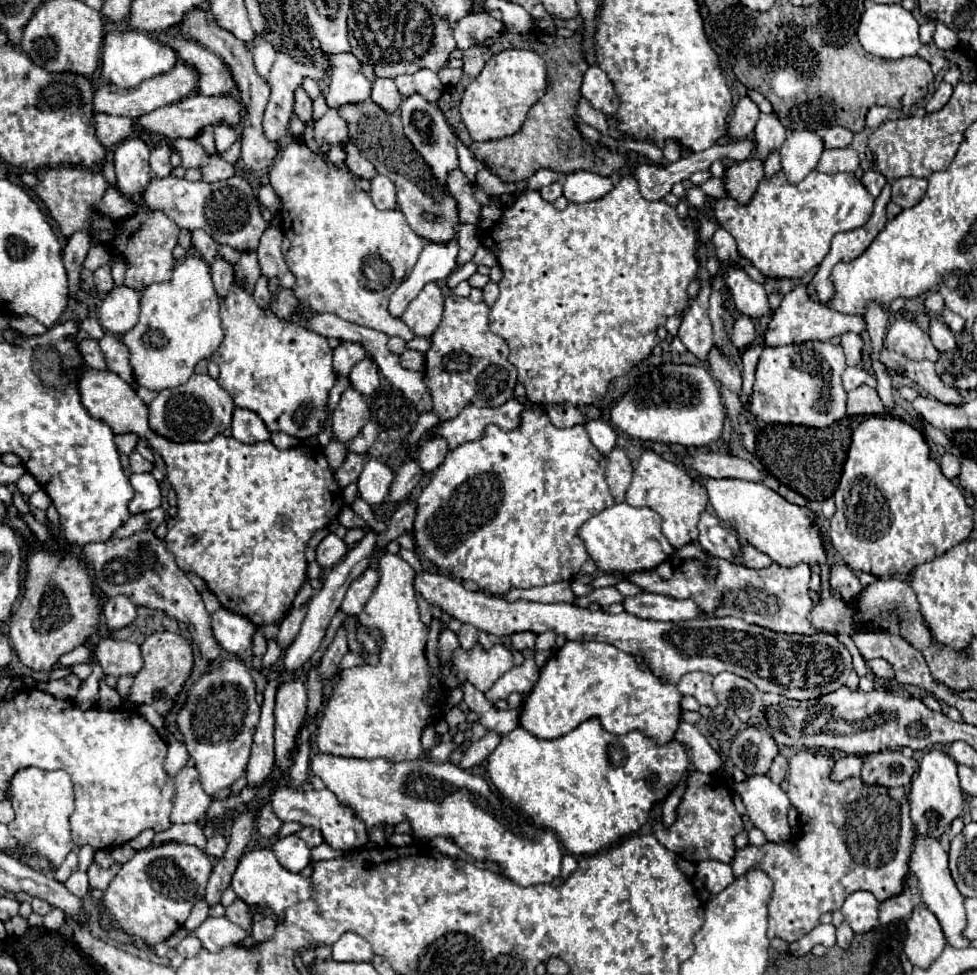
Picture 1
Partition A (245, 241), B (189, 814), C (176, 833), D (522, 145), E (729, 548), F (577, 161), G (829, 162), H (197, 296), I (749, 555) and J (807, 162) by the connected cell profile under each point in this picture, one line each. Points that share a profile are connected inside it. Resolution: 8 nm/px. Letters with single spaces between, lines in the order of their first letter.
A
B
C
D F
E
G
H
I
J

